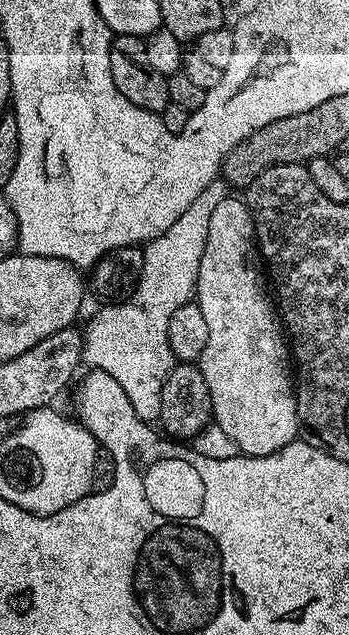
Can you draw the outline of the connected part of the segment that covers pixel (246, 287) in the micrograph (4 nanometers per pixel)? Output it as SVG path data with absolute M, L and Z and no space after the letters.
M233 199L219 202L219 206L215 206L215 211L211 213L211 222L207 226L207 246L203 246L203 262L199 262L195 302L203 310L203 318L207 321L207 346L199 365L211 394L212 419L235 442L241 454L266 456L275 454L275 450L298 439L295 376L291 371L291 348L259 267L259 249L253 235L249 207L244 199Z

